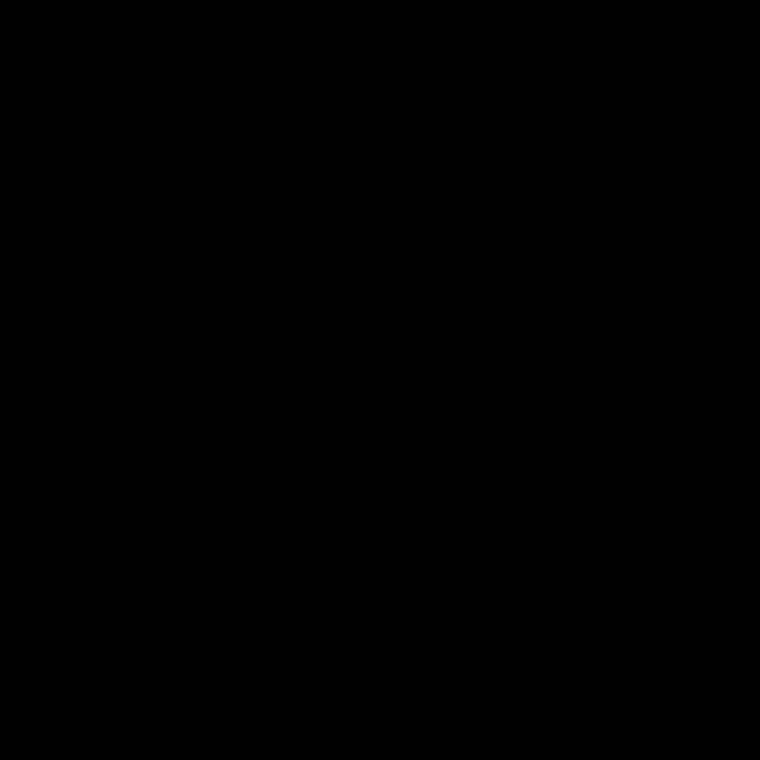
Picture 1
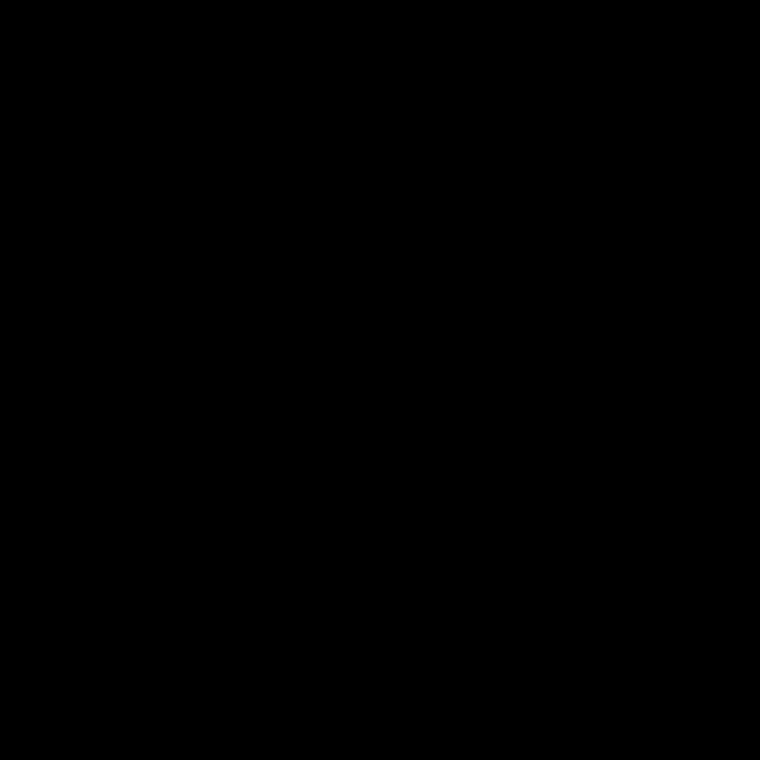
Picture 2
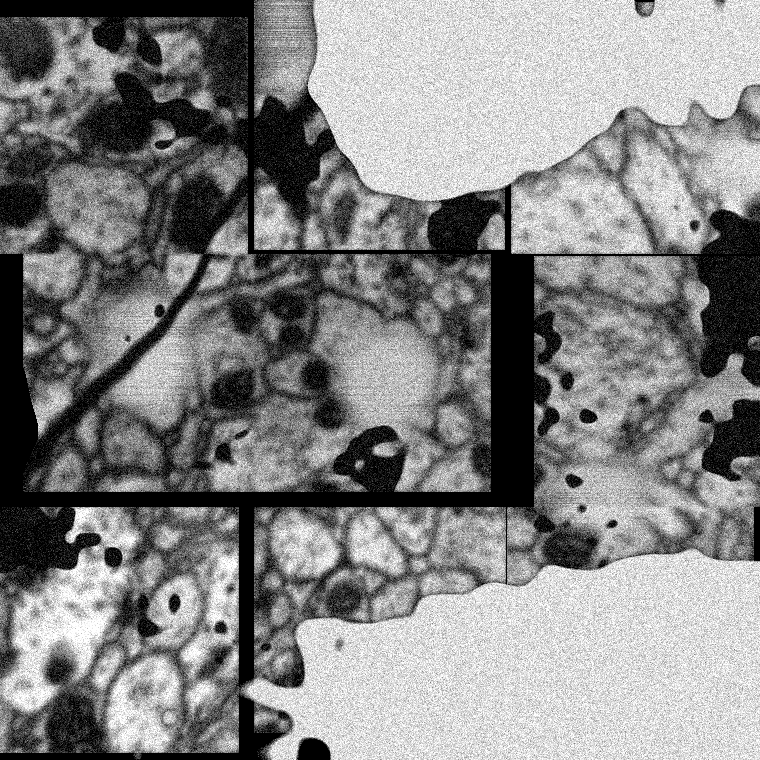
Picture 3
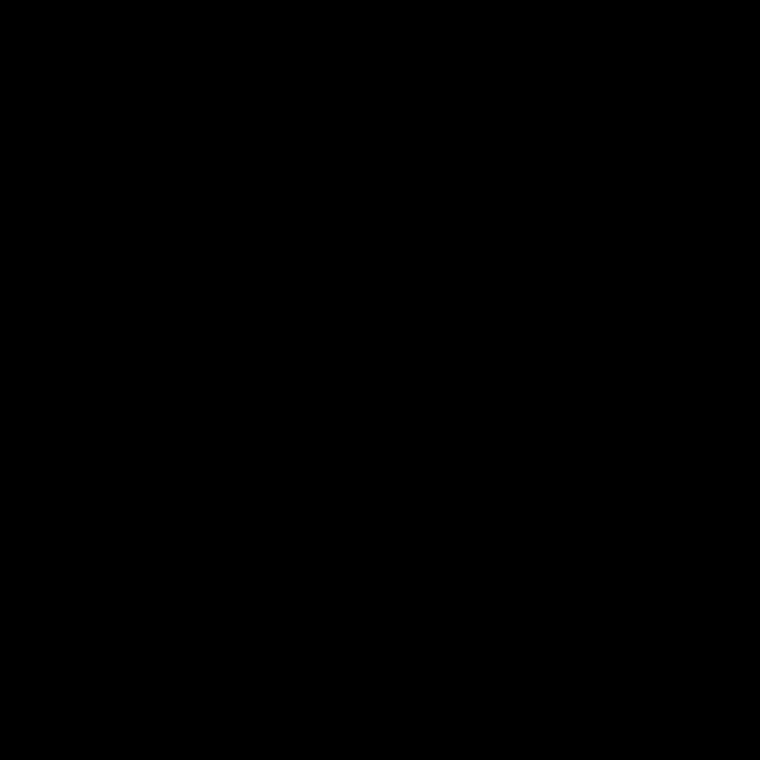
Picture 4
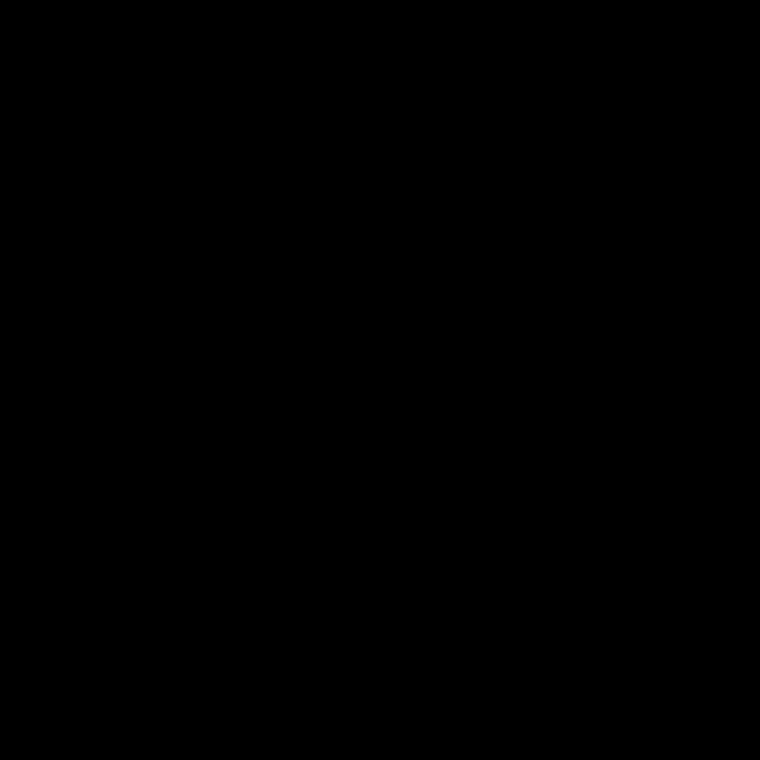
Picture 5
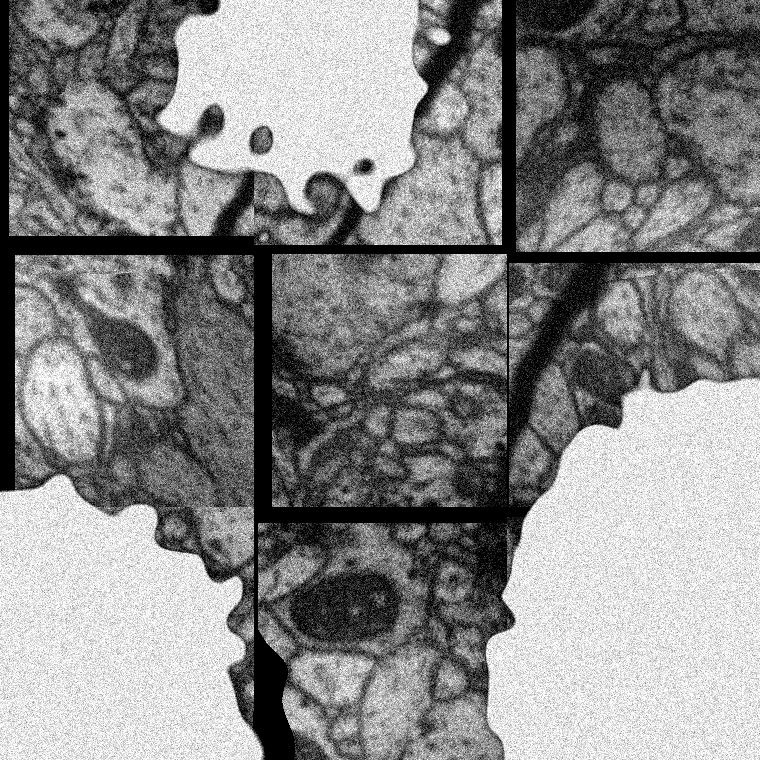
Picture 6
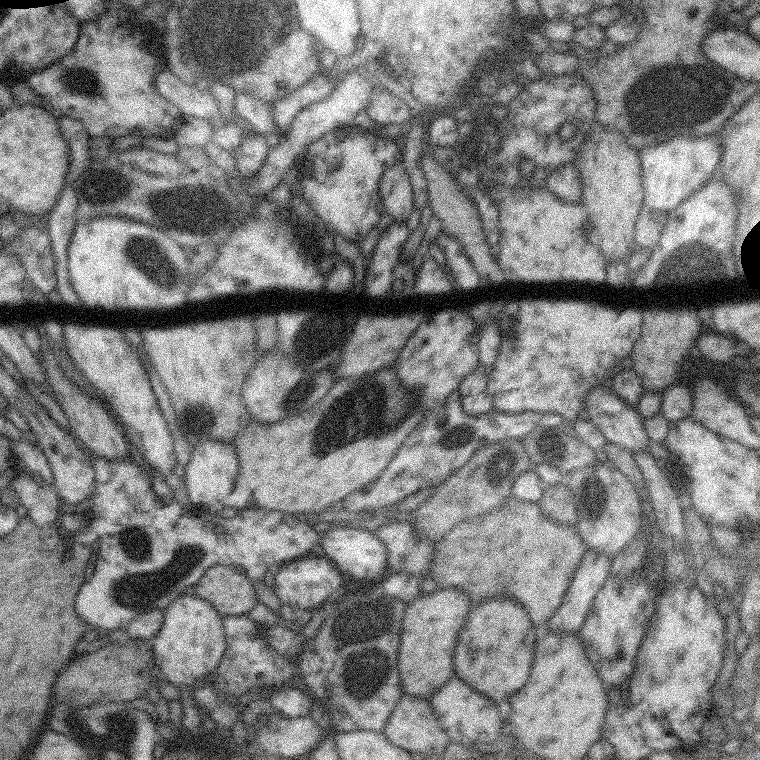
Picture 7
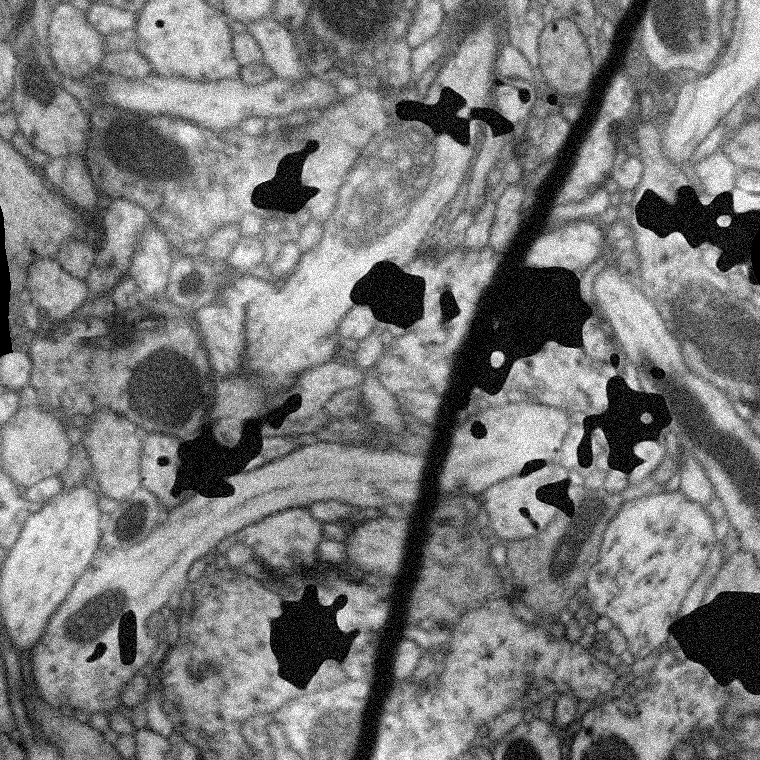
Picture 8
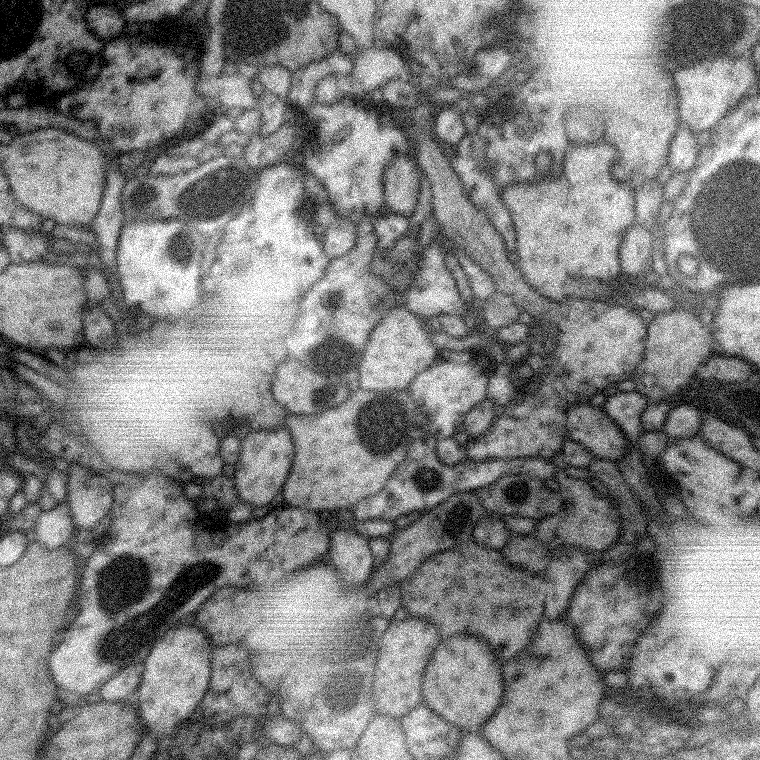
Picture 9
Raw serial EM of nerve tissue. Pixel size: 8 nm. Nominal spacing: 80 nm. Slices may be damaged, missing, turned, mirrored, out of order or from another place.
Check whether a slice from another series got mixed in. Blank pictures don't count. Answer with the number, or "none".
8

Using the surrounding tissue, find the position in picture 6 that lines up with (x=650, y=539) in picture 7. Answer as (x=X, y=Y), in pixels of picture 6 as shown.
(x=154, y=41)

